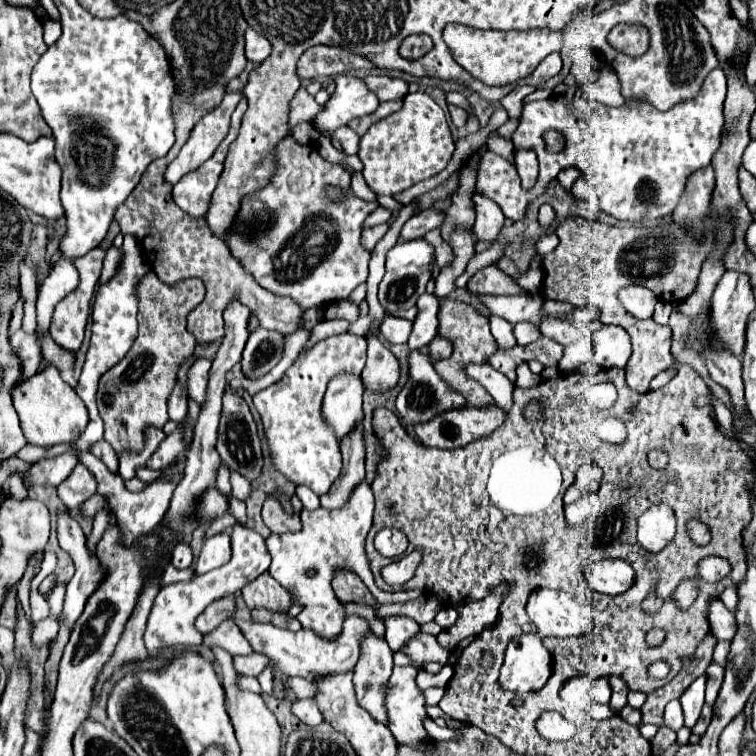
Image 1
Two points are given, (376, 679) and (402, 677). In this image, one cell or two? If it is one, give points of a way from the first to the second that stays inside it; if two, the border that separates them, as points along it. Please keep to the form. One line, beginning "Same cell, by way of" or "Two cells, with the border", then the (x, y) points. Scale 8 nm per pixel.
Two cells, with the border (387, 724), (388, 716), (386, 708), (384, 707), (385, 690), (387, 690), (388, 679), (390, 679), (393, 673), (393, 666)

